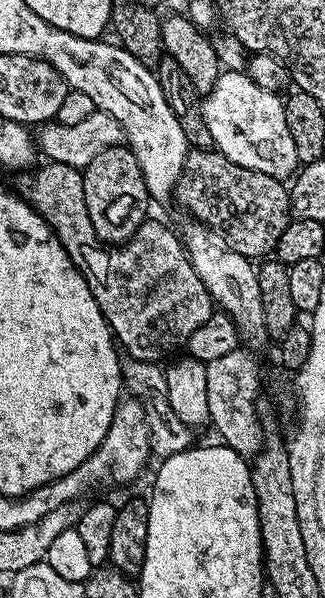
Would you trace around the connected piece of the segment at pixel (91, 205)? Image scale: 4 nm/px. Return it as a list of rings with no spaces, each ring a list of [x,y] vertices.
[[[115,145],[102,155],[94,155],[82,171],[84,175],[84,202],[90,215],[92,230],[101,241],[109,246],[123,245],[138,231],[138,227],[149,216],[150,198],[148,188],[138,167],[138,159],[131,149],[124,145]]]

